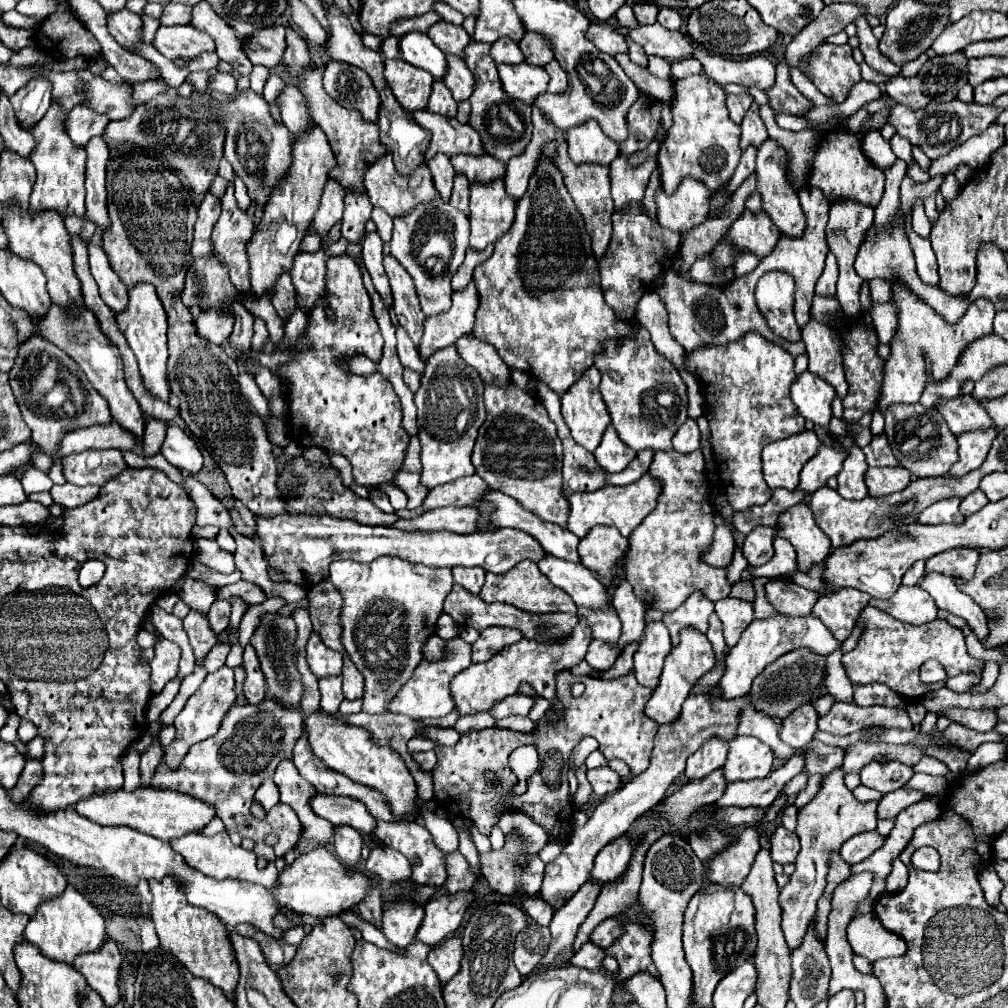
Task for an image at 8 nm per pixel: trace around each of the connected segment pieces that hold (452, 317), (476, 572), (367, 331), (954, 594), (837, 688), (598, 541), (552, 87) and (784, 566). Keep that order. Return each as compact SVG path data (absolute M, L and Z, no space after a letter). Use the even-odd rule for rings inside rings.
M470 282L462 292L452 294L452 308L448 312L426 318L424 336L418 344L418 354L422 360L430 358L440 348L456 344L460 336L472 332L478 300L476 286Z
M452 568L454 584L466 588L472 594L478 594L484 584L484 570L482 568Z
M342 254L326 262L326 288L328 298L318 302L308 316L306 336L300 340L296 358L280 368L280 376L288 380L290 412L298 424L292 424L302 446L320 446L328 452L348 458L354 470L354 480L366 488L380 482L390 482L400 470L406 448L408 432L402 428L402 406L392 384L380 374L358 376L340 368L344 358L362 354L372 362L382 358L382 334L372 314L370 296L362 284L362 272L354 258ZM326 304L334 310L334 320L326 316ZM306 346L310 346L306 350Z
M932 572L932 574L922 578L920 586L934 598L938 608L948 610L950 614L964 618L964 622L976 634L976 638L980 642L986 640L990 630L988 630L988 620L986 620L984 610L968 594L960 592L956 588L956 584L952 582L952 578Z
M836 648L828 658L826 658L826 678L824 678L824 688L830 696L834 696L836 702L852 702L852 692L854 686L846 678L846 672L842 668L842 650Z
M596 526L584 540L580 540L578 552L582 564L590 568L606 588L614 588L614 580L626 564L628 548L628 538L624 538L616 528Z
M552 60L552 62L546 64L544 68L546 68L546 72L550 74L548 92L552 92L552 94L562 94L562 92L566 92L566 88L568 88L568 76L566 76L566 72L560 68L560 64L558 64L556 60Z
M776 536L776 540L774 540L774 558L770 562L766 562L764 566L750 568L750 572L754 576L770 576L770 578L774 578L778 574L794 572L794 570L796 570L796 552L794 552L792 544L780 536Z

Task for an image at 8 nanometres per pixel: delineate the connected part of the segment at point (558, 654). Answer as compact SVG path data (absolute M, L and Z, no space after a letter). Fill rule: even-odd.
M580 618L572 636L568 640L564 640L562 644L538 644L534 640L520 640L518 644L504 648L492 660L488 660L484 664L468 666L460 674L456 674L454 680L450 682L450 692L454 696L458 714L466 716L466 714L476 714L476 712L490 712L490 708L494 708L494 704L502 702L506 696L516 694L522 684L528 684L532 690L536 690L536 694L550 700L550 704L554 706L548 712L546 720L560 722L564 716L564 708L562 708L560 700L556 698L556 676L558 676L558 672L570 670L572 666L580 664L586 656L590 642L592 642L592 630L584 622L584 618Z

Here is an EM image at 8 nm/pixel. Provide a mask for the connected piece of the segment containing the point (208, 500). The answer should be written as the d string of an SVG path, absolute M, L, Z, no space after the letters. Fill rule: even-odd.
M188 476L184 478L184 484L190 490L200 490L194 494L194 504L198 508L198 526L215 525L217 527L229 529L233 522L229 512L218 498L214 498L204 484L200 484L196 478Z

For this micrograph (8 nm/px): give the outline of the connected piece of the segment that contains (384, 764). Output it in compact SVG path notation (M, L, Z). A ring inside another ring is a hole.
M322 710L304 718L304 730L308 734L314 754L318 758L322 758L328 768L338 770L344 776L348 776L350 780L366 784L366 786L382 792L388 798L394 816L398 816L398 818L408 816L410 820L414 820L418 816L420 802L418 802L418 794L416 794L416 784L414 784L414 778L408 772L402 756L396 750L392 750L390 746L378 746L372 740L372 734L368 730L350 726L350 724L346 724L346 720L342 716L332 716Z

